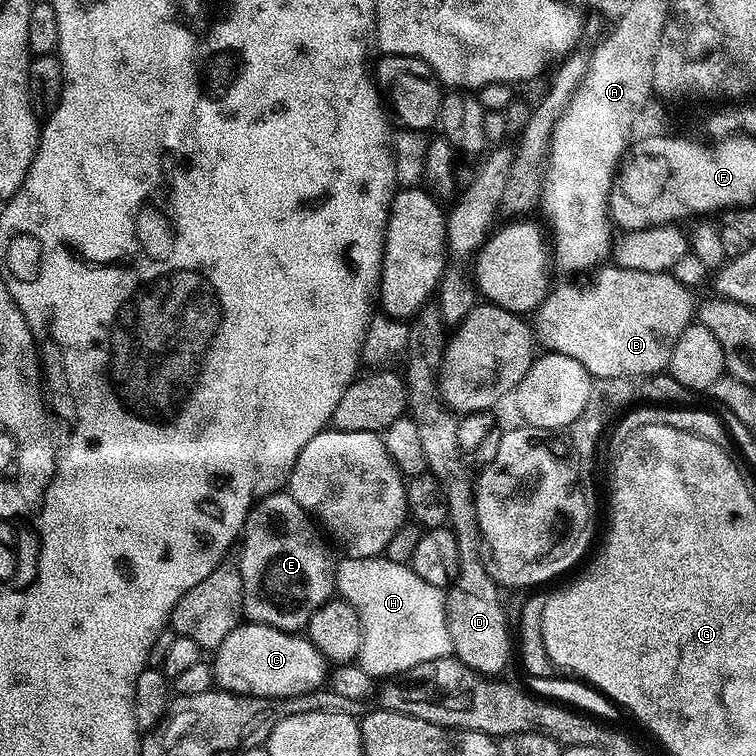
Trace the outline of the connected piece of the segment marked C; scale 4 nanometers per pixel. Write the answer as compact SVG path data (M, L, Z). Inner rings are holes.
M241 622L214 650L211 657L212 675L223 691L237 692L239 696L297 696L303 692L315 692L326 680L324 656L308 641L307 635L283 632L265 624Z

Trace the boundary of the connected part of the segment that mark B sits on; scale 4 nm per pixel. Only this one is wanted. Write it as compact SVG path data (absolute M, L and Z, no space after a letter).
M604 266L596 274L589 282L588 288L583 288L580 284L560 284L549 291L543 302L534 310L535 343L539 347L541 344L541 349L566 354L566 358L582 362L582 366L586 366L586 370L597 380L623 376L652 378L663 373L671 365L672 351L682 330L686 330L686 326L693 323L693 293L683 288L668 272Z

